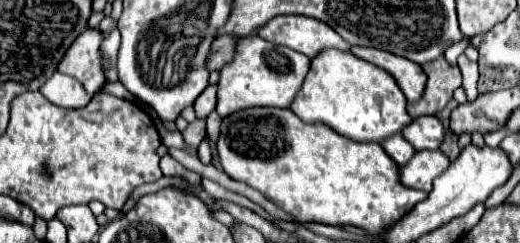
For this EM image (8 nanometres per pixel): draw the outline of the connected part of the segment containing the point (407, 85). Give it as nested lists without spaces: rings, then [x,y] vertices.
[[[351,47],[351,53],[359,59],[365,59],[365,61],[385,69],[389,75],[393,75],[399,89],[405,93],[407,101],[415,101],[415,99],[419,99],[419,95],[423,95],[427,75],[423,75],[421,65],[411,63],[409,59],[391,55],[387,51],[373,49],[373,47]]]

